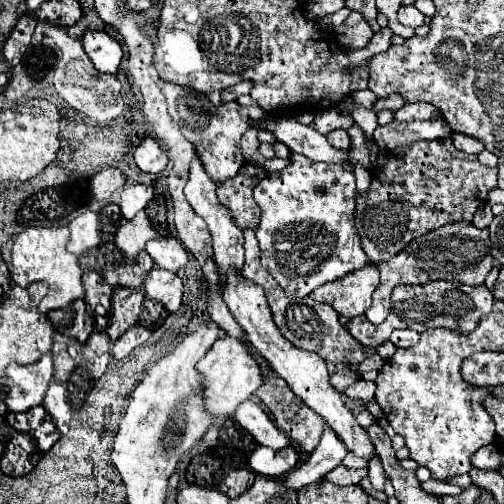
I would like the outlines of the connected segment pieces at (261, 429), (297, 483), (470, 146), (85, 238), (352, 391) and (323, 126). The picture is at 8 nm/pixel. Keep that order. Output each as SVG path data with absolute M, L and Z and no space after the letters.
M244 402L240 408L238 408L238 414L236 414L236 422L246 430L250 432L258 444L262 446L268 446L272 450L280 450L280 448L286 448L292 444L292 440L270 420L270 416L266 414L266 410L256 404L256 402Z
M324 430L320 444L314 448L310 458L296 470L290 472L290 476L282 482L286 488L300 490L306 484L322 480L330 470L334 470L342 458L346 456L346 448L342 442L338 442L338 436L332 430Z
M452 134L452 142L454 146L458 146L458 150L470 152L470 154L480 154L484 150L484 144L478 138L472 138L466 134Z
M84 212L80 216L76 216L70 222L70 244L68 250L76 256L84 254L90 248L96 248L102 238L100 238L100 220L96 212Z
M358 380L354 386L350 386L344 394L352 400L360 400L362 404L368 404L374 398L374 390L376 390L376 382L366 382L366 380Z
M322 110L316 114L314 118L314 128L320 132L320 134L328 134L332 130L338 130L338 128L350 128L354 124L354 120L350 116L342 116L338 114L336 110Z

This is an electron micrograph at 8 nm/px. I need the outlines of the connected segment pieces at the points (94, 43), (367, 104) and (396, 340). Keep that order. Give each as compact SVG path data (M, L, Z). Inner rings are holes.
M88 30L82 38L82 46L98 72L118 74L124 52L112 36L102 30Z
M360 90L360 92L354 92L352 94L352 98L354 98L354 102L358 104L358 106L362 106L362 108L372 108L374 106L374 102L378 100L370 90Z
M394 330L390 342L396 348L410 348L410 346L414 346L418 342L418 338L420 338L420 334L414 332L414 330Z

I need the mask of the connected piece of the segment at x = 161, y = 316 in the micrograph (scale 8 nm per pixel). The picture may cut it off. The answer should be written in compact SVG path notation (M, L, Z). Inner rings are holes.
M144 298L144 308L142 308L142 316L140 316L140 324L148 330L156 330L162 326L162 322L168 318L168 310L154 302L154 300L148 300Z

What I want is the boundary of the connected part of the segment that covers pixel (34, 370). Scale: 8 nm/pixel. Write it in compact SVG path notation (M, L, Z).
M50 354L42 356L38 362L22 366L12 362L6 370L6 406L12 412L24 412L38 404L42 404L42 398L48 390L48 384L52 380L52 358Z

